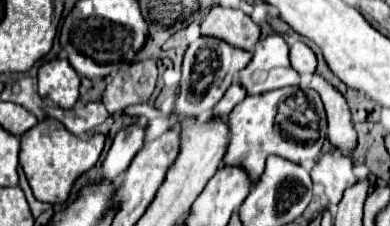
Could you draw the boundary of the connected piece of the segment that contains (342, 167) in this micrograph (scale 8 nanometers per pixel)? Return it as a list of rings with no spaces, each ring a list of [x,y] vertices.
[[[339,150],[321,154],[311,168],[311,178],[313,182],[325,186],[325,194],[333,206],[339,204],[345,188],[357,182],[357,176],[353,174],[351,158]]]

